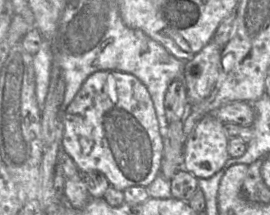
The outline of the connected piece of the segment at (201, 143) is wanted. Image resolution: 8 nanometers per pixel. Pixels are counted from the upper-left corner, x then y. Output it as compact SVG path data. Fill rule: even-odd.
M207 114L187 137L183 169L198 179L212 177L230 158L229 140L224 123Z

